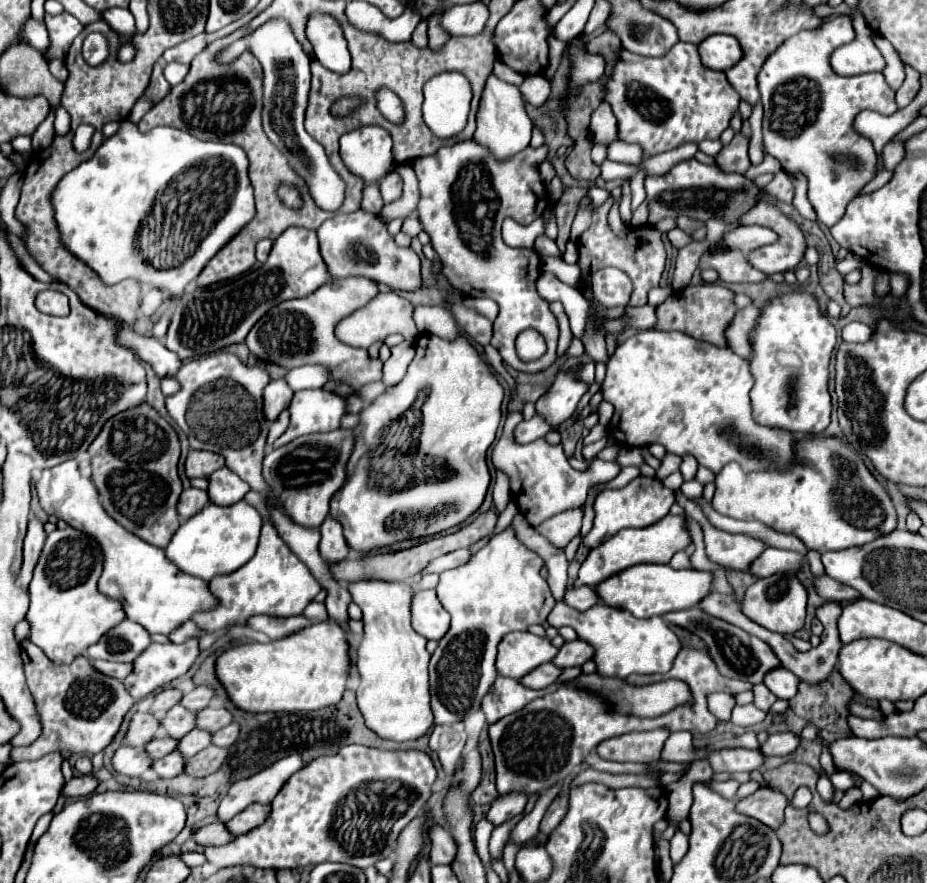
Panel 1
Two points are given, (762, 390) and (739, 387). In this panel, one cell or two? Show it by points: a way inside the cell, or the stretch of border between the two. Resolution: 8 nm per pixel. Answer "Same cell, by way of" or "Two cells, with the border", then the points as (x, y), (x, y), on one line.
Two cells, with the border (748, 360), (750, 374), (753, 375), (754, 379), (754, 385), (750, 392), (754, 422), (765, 427), (772, 427), (772, 430), (785, 430), (791, 433)

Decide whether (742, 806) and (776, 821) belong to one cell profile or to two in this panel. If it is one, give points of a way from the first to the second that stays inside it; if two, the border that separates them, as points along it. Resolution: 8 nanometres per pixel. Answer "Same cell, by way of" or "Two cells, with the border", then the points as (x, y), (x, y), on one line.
Same cell, by way of (759, 815)

